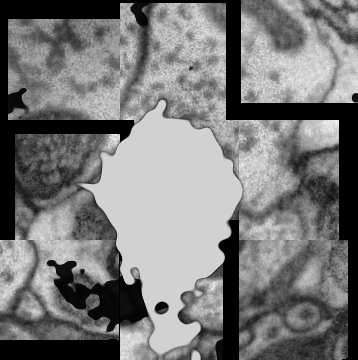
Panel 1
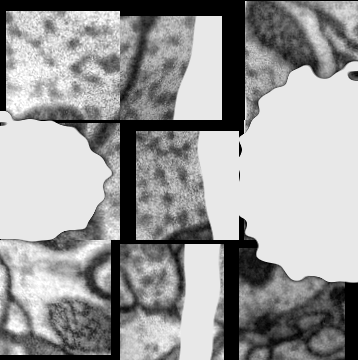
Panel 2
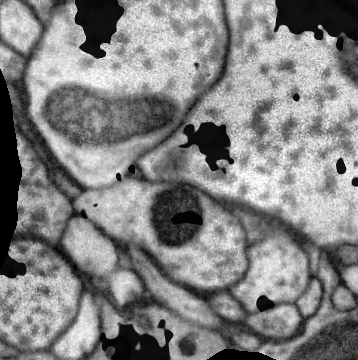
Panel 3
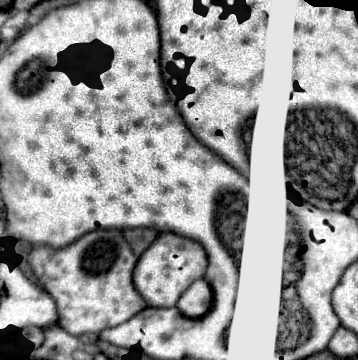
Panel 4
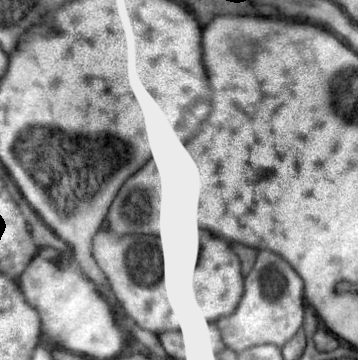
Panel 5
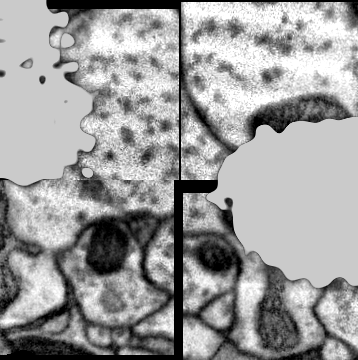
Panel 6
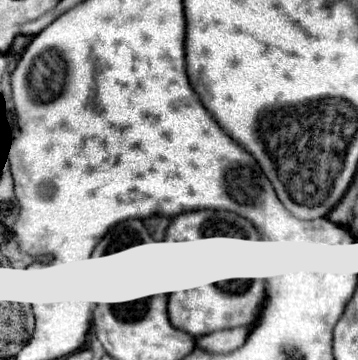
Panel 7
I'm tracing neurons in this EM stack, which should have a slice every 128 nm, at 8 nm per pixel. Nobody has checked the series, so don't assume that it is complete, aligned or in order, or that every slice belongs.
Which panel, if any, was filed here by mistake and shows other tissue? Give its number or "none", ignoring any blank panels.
none

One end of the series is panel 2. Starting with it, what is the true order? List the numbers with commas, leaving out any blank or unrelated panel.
2, 1, 4, 6, 7, 5, 3

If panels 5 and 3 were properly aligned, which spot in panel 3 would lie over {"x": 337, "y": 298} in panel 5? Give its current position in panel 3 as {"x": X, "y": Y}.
{"x": 349, "y": 258}

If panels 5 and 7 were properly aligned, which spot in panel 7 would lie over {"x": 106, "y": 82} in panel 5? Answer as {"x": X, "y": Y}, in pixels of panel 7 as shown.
{"x": 269, "y": 56}

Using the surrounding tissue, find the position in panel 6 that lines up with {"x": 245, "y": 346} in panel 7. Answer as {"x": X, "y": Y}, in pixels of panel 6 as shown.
{"x": 230, "y": 323}

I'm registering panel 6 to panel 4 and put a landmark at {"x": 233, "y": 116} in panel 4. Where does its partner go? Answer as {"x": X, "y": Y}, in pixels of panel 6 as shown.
{"x": 253, "y": 111}

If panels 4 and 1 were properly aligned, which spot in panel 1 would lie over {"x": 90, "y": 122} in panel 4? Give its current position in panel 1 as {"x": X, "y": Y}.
{"x": 220, "y": 107}

